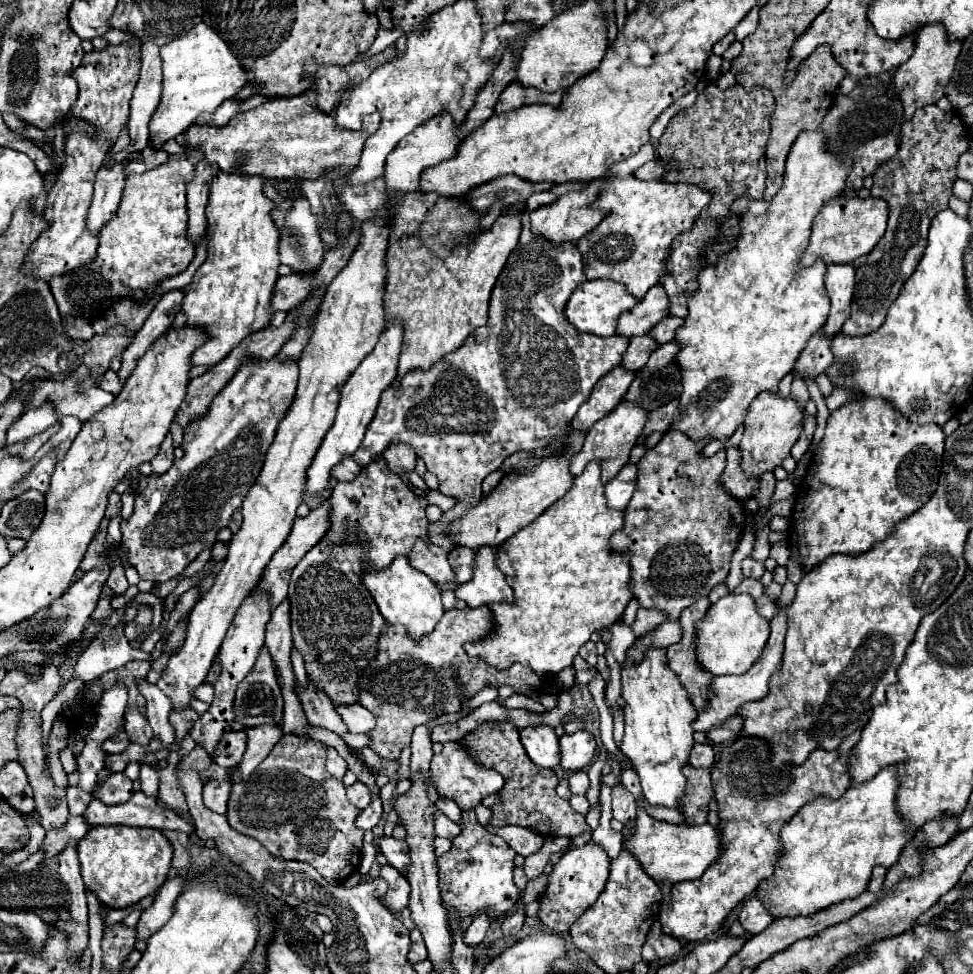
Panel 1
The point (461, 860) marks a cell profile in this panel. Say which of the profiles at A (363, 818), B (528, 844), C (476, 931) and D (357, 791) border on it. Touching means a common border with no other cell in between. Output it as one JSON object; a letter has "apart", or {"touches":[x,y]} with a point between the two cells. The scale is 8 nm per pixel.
{"A":"apart","B":{"touches":[502,838]},"C":{"touches":[485,913]},"D":"apart"}

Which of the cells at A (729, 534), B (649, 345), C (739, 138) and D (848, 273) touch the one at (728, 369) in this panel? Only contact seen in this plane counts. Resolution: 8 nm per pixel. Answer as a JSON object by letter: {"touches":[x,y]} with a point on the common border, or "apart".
{"A":{"touches":[689,437]},"B":"apart","C":{"touches":[750,197]},"D":{"touches":[828,298]}}

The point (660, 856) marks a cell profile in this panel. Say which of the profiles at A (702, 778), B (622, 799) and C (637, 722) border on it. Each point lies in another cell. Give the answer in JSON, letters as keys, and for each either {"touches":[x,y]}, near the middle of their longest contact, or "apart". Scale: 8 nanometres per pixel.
{"A":{"touches":[695,824]},"B":{"touches":[635,800]},"C":{"touches":[639,780]}}

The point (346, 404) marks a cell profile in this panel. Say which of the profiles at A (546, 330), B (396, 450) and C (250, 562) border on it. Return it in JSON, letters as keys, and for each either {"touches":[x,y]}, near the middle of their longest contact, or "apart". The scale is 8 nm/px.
{"A":{"touches":[373,416]},"B":"apart","C":{"touches":[337,406]}}

